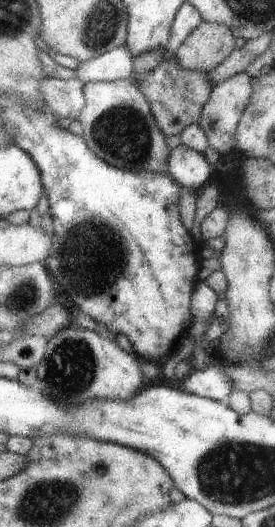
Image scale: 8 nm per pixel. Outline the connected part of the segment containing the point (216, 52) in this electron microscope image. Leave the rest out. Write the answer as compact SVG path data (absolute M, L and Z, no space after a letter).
M203 20L173 56L183 68L208 73L235 50L235 41L227 25Z

